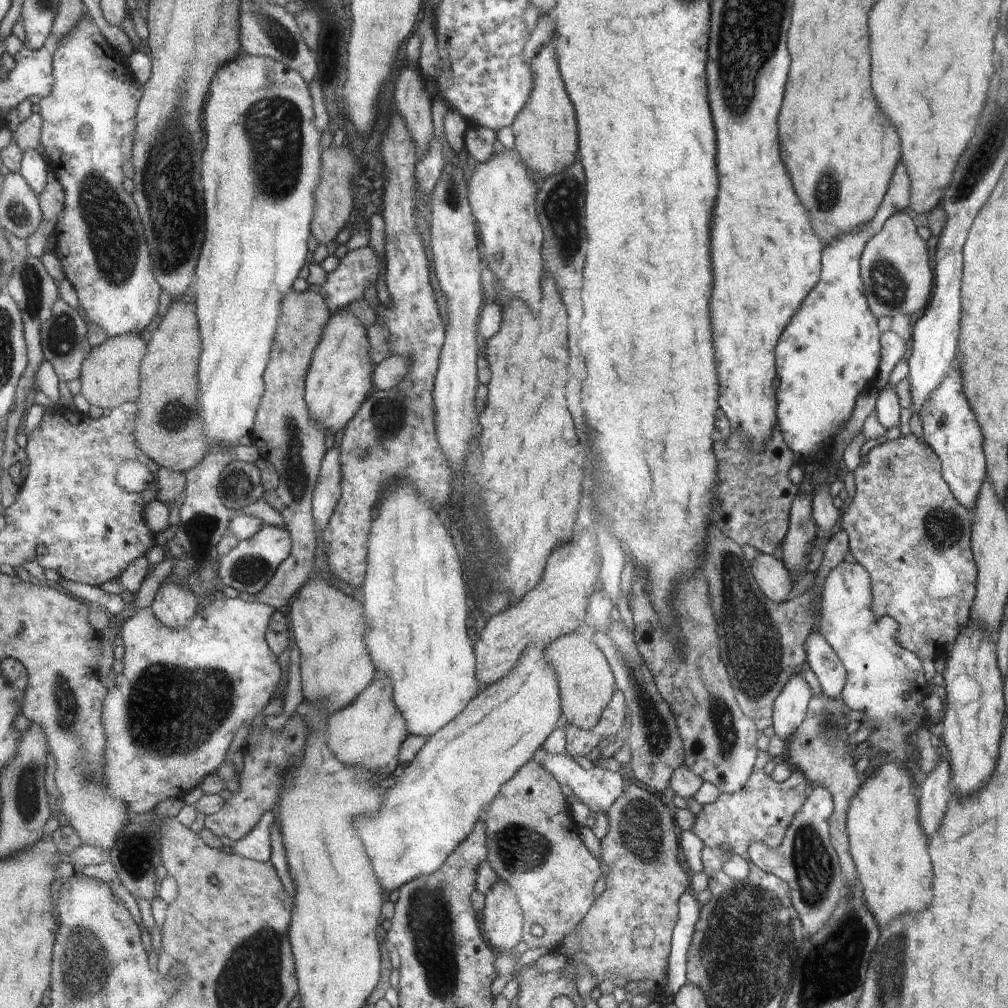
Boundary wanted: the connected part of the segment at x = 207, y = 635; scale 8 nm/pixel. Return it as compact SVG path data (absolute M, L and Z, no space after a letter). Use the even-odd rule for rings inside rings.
M226 598L215 600L201 608L199 615L186 627L174 627L161 623L152 607L140 609L137 614L130 618L121 630L125 643L124 671L118 676L116 686L109 691L105 701L104 719L108 728L108 784L116 796L122 796L131 805L133 816L150 815L166 800L172 798L184 798L192 788L201 788L208 776L216 776L224 764L228 764L228 754L232 752L232 738L236 730L244 722L254 721L258 714L262 714L262 708L266 708L270 694L278 688L280 680L280 664L278 658L271 652L266 644L266 626L275 610L266 604L255 601L244 601L238 598Z

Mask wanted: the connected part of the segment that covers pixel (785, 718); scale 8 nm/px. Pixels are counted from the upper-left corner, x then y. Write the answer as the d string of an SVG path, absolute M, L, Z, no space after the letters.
M804 674L792 676L792 680L782 688L776 698L774 708L774 723L776 738L785 743L799 730L807 717L810 686L806 684Z

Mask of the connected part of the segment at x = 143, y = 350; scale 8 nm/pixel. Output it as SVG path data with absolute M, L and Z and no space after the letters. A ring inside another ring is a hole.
M131 333L116 338L108 338L93 352L83 365L82 394L88 402L101 409L114 410L127 404L137 402L143 392L143 361L148 353L149 335Z

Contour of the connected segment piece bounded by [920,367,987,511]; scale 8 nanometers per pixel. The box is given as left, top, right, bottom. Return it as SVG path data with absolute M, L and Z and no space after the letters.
M951 369L951 375L944 380L939 391L928 400L922 412L921 433L933 452L940 458L943 468L943 480L951 488L959 504L969 511L976 508L976 496L987 477L986 454L982 454L982 430L974 418L971 404L964 398L960 370Z

